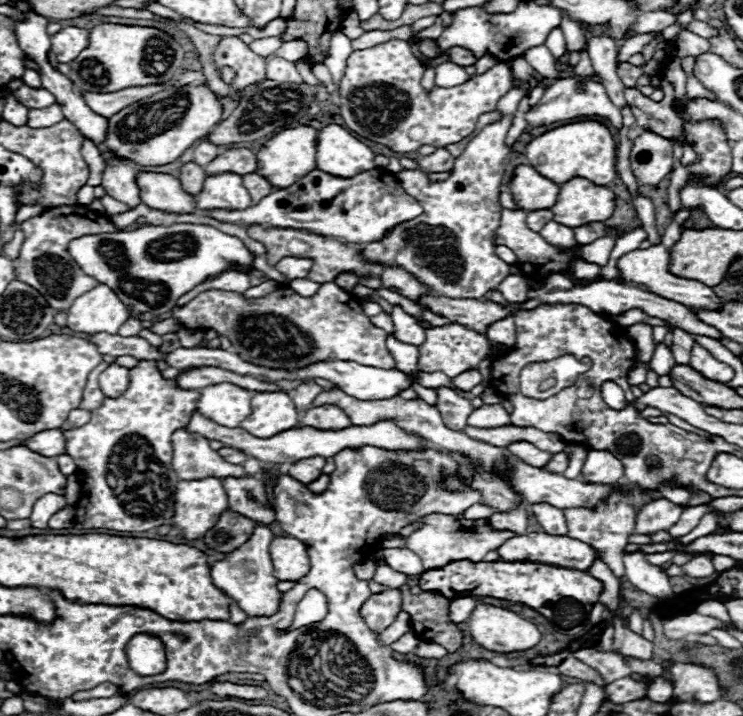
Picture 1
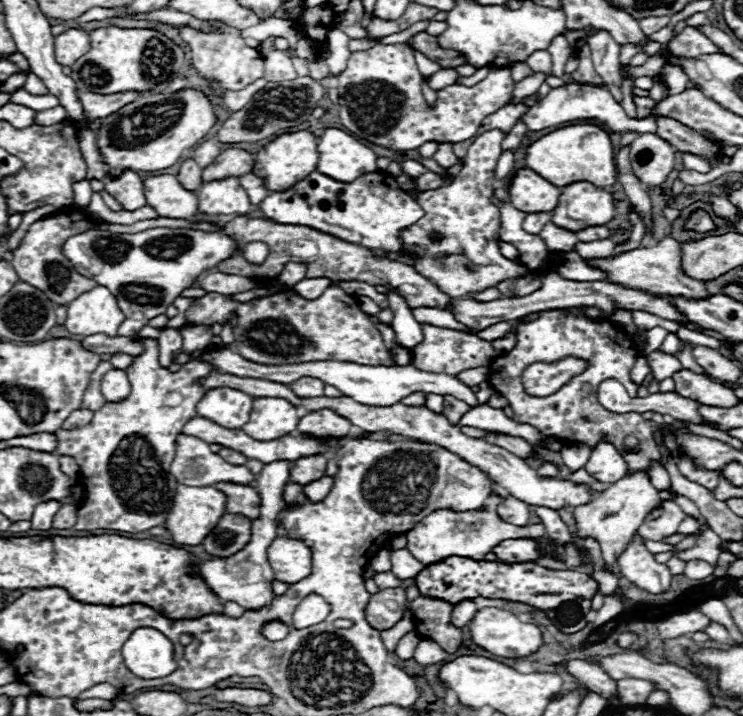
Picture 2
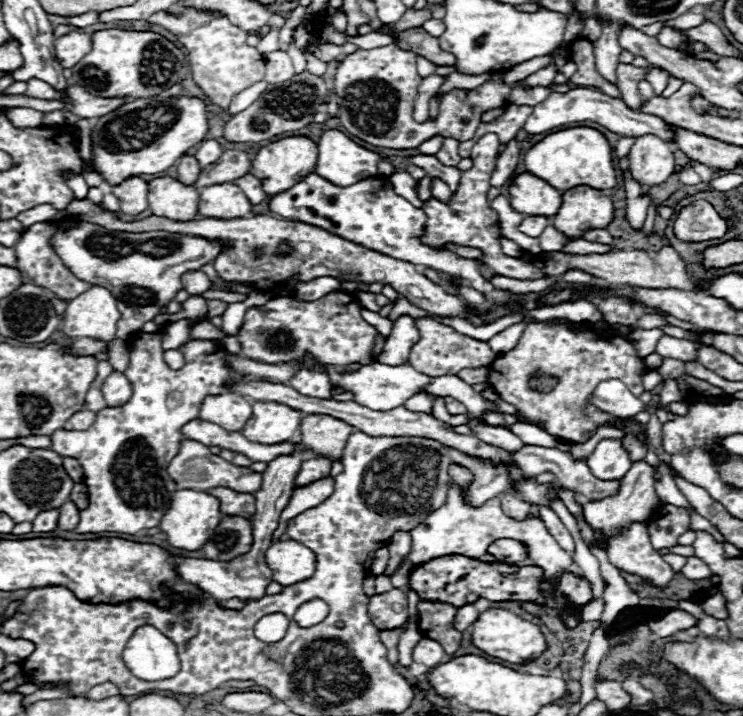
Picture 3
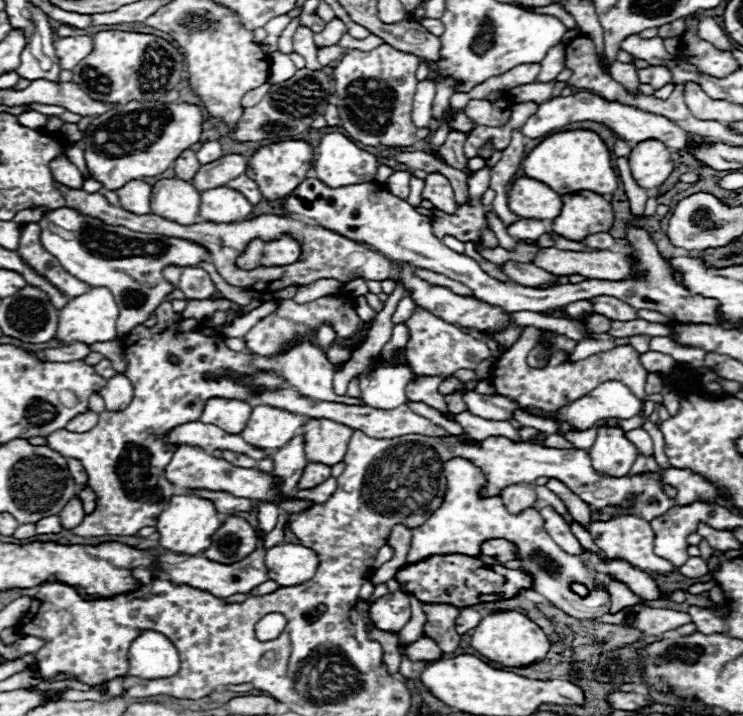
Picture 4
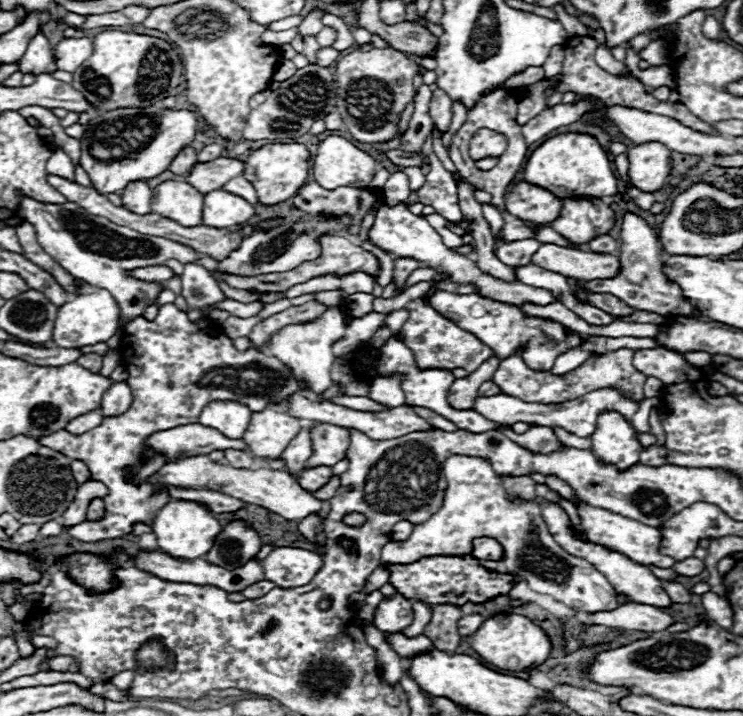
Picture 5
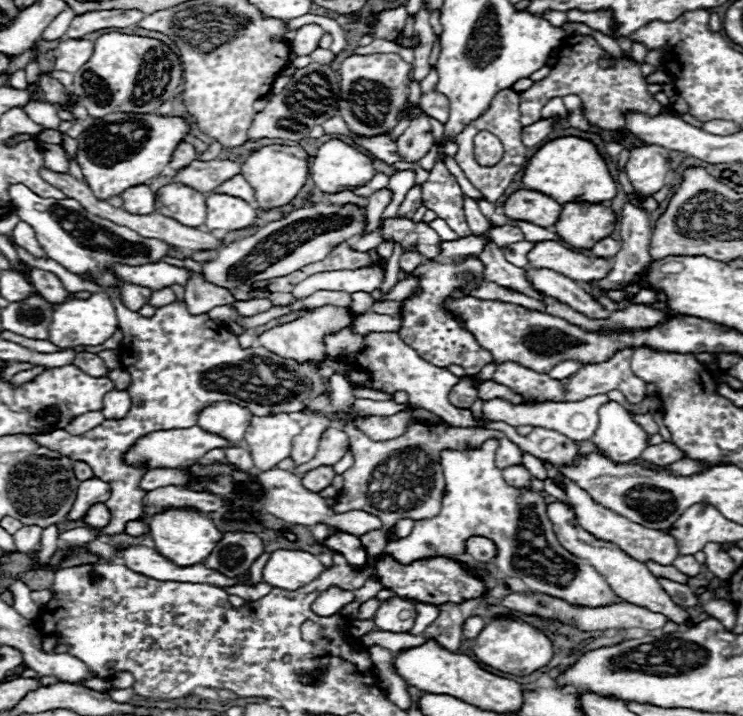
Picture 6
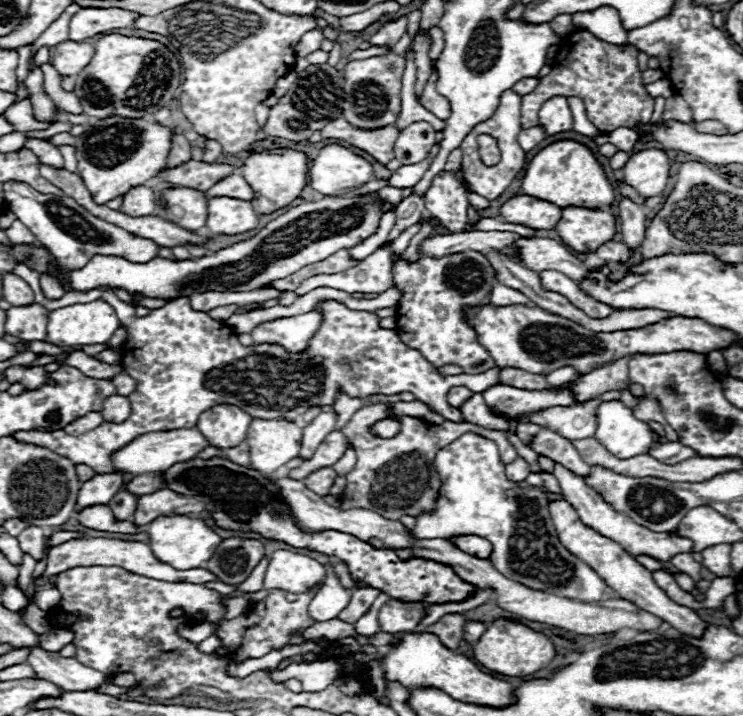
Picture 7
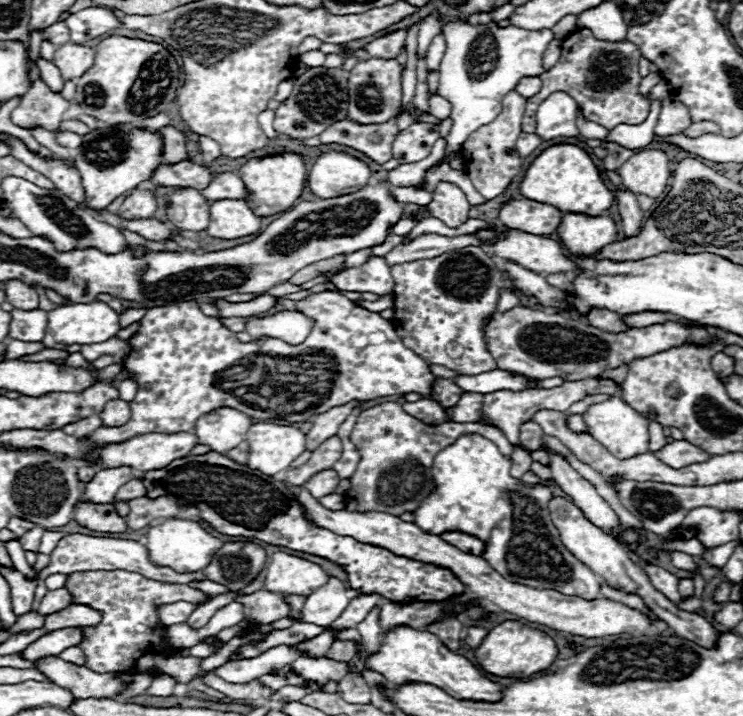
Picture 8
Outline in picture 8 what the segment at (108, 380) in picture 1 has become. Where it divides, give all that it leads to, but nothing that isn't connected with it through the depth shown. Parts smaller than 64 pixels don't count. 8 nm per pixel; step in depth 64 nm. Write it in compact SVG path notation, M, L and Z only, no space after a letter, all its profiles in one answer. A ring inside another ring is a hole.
M116 398L112 402L106 402L104 410L100 412L100 418L102 418L104 426L122 426L130 420L130 406L128 406L128 402Z

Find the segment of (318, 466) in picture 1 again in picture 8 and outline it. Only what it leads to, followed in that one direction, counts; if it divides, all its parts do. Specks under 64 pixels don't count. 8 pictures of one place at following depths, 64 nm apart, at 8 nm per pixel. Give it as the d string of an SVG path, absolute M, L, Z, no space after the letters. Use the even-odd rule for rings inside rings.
M324 470L320 474L314 474L306 484L304 488L310 490L310 494L314 498L322 498L322 496L328 496L334 492L334 488L338 486L338 474L334 470Z

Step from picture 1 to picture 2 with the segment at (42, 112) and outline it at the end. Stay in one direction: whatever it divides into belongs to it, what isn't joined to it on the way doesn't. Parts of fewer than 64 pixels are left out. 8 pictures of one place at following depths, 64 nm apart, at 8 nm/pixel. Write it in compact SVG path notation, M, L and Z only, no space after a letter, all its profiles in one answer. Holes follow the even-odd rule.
M50 108L50 110L40 110L34 116L34 124L40 126L52 126L52 124L60 124L62 120L66 120L66 112L64 108Z

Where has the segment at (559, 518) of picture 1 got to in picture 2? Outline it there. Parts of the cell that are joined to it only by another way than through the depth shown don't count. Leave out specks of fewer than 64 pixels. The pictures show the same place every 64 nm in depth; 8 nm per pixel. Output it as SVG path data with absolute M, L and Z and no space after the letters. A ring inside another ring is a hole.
M538 506L536 508L536 516L544 524L546 534L550 534L550 538L554 538L558 544L564 544L564 542L572 540L572 534L570 534L566 522L560 518L558 510L552 510L552 508L546 508L546 506Z

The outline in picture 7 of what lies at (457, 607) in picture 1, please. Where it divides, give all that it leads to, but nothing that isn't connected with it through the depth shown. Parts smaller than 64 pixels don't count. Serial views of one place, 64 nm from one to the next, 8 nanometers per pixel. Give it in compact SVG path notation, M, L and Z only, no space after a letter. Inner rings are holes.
M466 622L466 626L464 626L464 640L468 640L468 642L476 642L482 634L486 632L486 624L482 624L482 622Z

